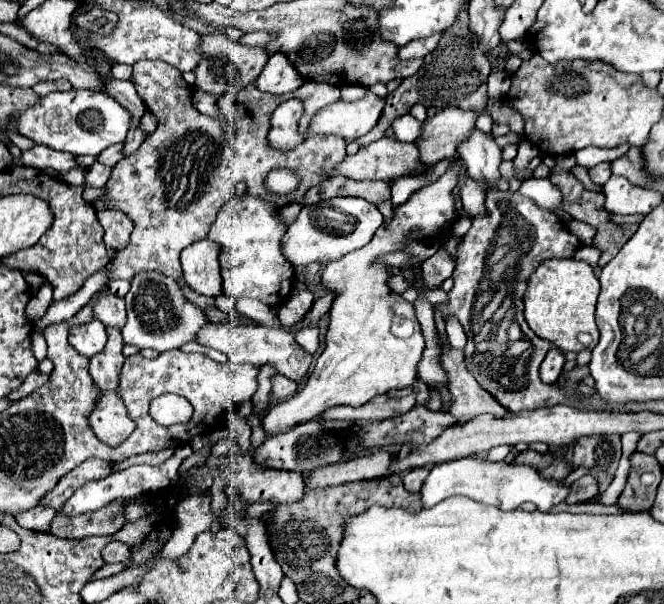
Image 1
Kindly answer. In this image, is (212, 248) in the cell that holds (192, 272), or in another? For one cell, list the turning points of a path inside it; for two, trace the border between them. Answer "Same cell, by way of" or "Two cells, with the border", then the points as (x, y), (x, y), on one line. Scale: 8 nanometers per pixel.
Same cell, by way of (191, 266)

